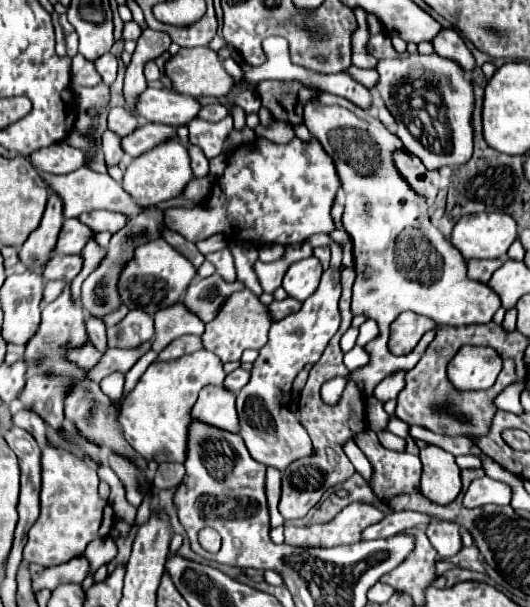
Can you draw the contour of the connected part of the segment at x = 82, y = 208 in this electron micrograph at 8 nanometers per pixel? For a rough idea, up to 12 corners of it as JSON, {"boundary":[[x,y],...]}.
{"boundary":[[88,165],[42,175],[64,217],[106,209],[138,215],[134,199],[108,173]]}

